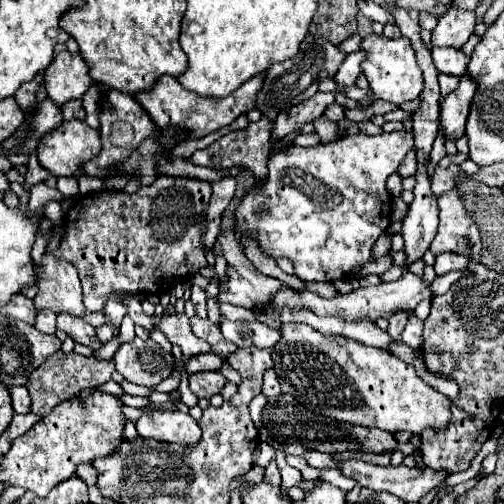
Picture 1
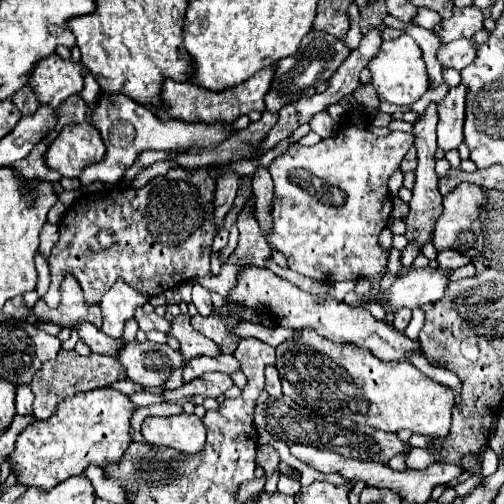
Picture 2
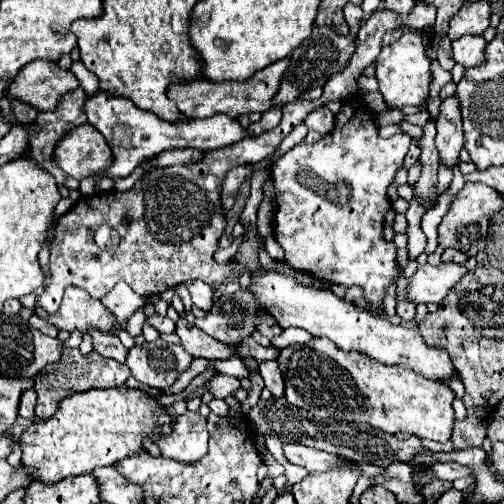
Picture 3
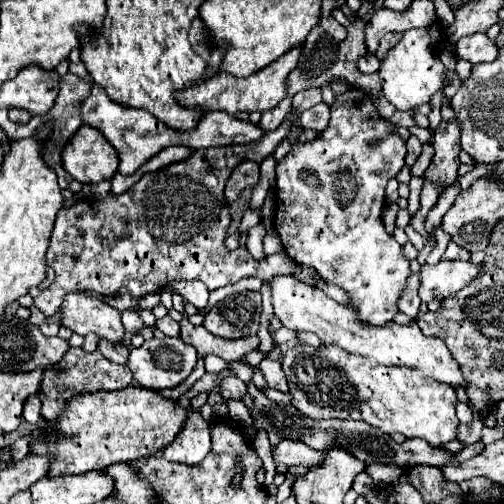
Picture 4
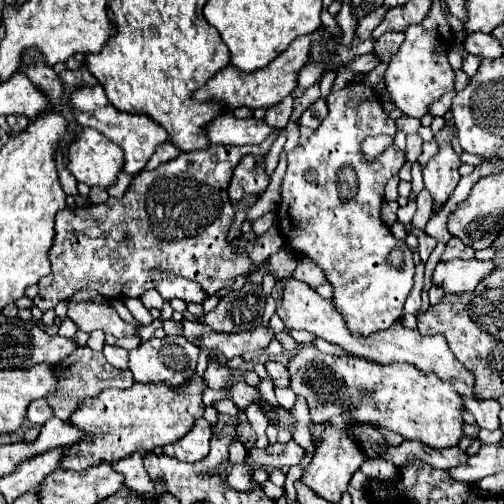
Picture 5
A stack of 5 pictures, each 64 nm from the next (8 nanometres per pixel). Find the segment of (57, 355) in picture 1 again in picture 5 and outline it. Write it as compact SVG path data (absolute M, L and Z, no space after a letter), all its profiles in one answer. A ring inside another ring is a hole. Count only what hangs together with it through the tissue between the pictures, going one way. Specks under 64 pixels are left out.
M76 348L76 352L72 352L72 356L66 356L56 368L56 380L58 380L58 388L52 396L46 396L46 402L50 404L52 412L56 418L60 420L68 420L70 414L78 408L78 404L84 398L92 398L98 396L104 388L132 388L134 378L130 370L120 370L120 368L112 368L106 360L102 352L94 352L90 348Z

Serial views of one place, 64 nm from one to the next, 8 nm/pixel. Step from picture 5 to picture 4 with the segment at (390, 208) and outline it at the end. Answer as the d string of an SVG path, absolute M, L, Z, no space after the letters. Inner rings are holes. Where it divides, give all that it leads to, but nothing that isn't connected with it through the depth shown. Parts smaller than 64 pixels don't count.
M388 204L388 206L386 206L386 210L384 210L382 220L384 220L384 228L386 228L386 232L388 232L388 234L392 234L392 232L394 232L396 212L398 212L398 204Z

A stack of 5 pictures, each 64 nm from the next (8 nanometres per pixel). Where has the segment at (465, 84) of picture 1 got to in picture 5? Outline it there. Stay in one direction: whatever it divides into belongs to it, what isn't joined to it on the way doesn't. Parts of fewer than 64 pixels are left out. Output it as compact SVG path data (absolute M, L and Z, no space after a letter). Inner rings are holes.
M446 122L446 126L434 134L436 142L438 142L438 154L428 162L428 166L422 170L424 174L424 184L426 188L432 192L434 202L446 202L450 198L450 194L454 192L460 174L460 158L454 152L454 148L450 146L450 138L452 138L452 126Z

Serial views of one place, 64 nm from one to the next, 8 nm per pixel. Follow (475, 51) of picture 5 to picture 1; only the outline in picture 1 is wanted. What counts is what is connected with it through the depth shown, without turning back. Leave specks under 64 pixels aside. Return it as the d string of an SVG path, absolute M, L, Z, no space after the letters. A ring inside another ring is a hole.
M432 48L432 62L438 72L450 76L462 76L468 66L468 58L456 48Z

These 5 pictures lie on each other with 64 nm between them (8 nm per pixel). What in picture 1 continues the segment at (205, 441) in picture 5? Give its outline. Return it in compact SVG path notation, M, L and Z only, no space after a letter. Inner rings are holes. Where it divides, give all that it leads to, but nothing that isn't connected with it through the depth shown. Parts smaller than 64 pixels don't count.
M150 410L144 412L136 420L136 430L142 438L154 438L160 442L182 442L182 444L194 444L200 440L202 430L198 422L184 412L178 410Z

